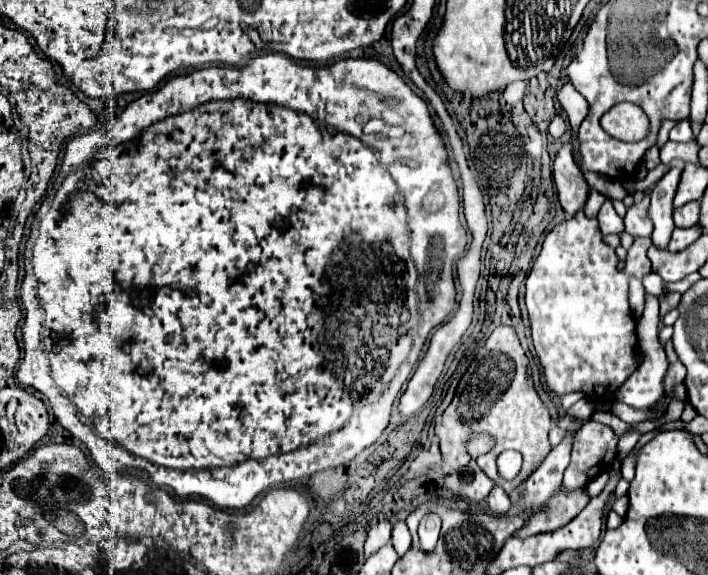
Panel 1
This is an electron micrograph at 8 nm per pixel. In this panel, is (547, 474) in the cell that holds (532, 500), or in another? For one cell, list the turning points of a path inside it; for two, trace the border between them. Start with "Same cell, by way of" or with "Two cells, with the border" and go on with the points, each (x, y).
Same cell, by way of (544, 489)

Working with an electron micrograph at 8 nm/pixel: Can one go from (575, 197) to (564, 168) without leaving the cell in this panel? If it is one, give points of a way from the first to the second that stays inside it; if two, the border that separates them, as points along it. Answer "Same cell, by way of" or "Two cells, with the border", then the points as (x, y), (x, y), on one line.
Same cell, by way of (573, 184)

